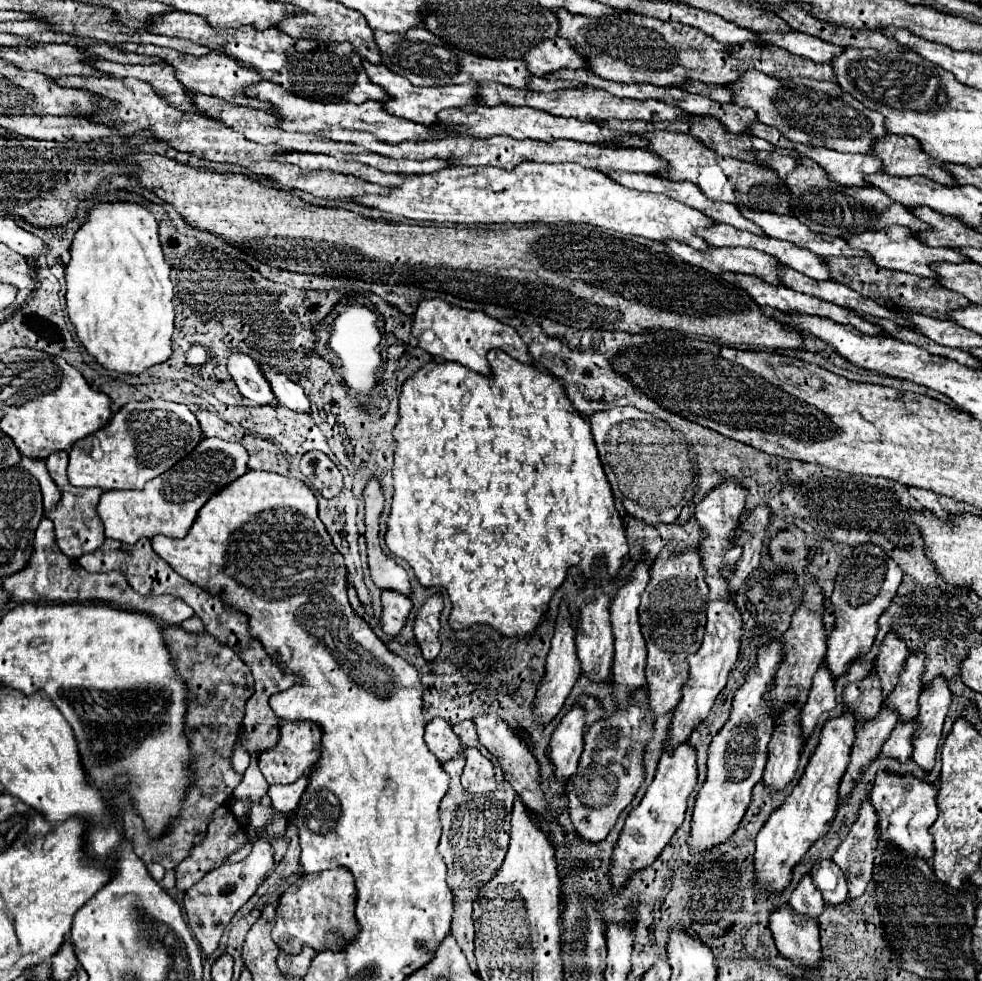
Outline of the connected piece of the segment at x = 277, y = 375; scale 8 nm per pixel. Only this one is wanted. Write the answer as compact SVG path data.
M259 365L259 367L261 367L261 373L267 377L279 403L283 403L285 407L295 409L299 413L309 413L309 399L305 397L303 389L297 383L293 383L283 371L277 371L277 369L265 367L265 365Z

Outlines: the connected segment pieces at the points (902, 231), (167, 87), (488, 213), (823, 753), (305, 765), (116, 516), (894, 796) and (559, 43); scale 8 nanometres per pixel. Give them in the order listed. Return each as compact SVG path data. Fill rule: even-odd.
M893 225L889 229L883 229L883 231L865 231L865 233L859 233L859 235L849 235L845 237L847 243L855 249L863 249L871 255L871 259L879 265L879 267L885 267L885 269L895 269L895 271L905 271L905 273L913 273L913 275L919 275L919 277L931 277L931 279L937 279L937 273L931 269L933 263L939 263L939 261L951 261L951 255L959 255L957 251L947 251L943 255L943 259L939 257L941 249L933 249L929 245L925 245L911 229L905 229L905 227L899 227L899 225Z
M95 59L91 65L95 65L99 71L109 73L113 77L135 77L141 79L149 85L155 87L159 95L163 95L171 105L175 105L181 111L191 111L195 113L193 105L189 105L189 97L185 97L185 85L177 81L177 75L173 73L173 67L167 63L161 65L121 65L121 63L111 63L103 59Z
M293 153L281 157L287 163L301 165L301 169L331 169L337 173L351 173L371 183L391 187L389 197L363 197L357 201L365 207L375 207L393 215L401 215L415 221L437 221L437 223L587 223L603 229L613 229L627 235L639 235L651 241L675 239L691 245L697 251L709 249L709 243L697 235L697 229L713 227L713 221L697 209L689 209L665 195L641 193L627 189L621 183L605 177L605 173L595 169L583 169L575 163L525 163L517 169L497 169L485 167L465 167L455 165L429 175L405 175L405 173L381 173L359 161L339 161L329 155L315 153Z
M841 713L839 717L833 717L823 725L819 745L815 747L797 787L793 787L783 805L769 815L767 823L757 835L755 871L759 885L771 891L781 891L791 881L791 869L799 863L805 851L829 831L829 825L835 819L839 803L839 783L849 765L849 749L853 747L853 741L855 725L849 713Z
M279 719L279 741L273 749L259 755L259 769L267 783L295 783L303 773L307 773L315 761L321 757L321 737L323 731L317 723L307 721L285 721Z
M203 437L193 453L177 461L177 465L173 465L163 475L147 481L143 489L105 491L101 495L97 511L105 527L105 537L123 541L127 545L137 543L141 537L151 539L159 533L167 537L185 537L195 523L199 509L215 493L249 471L247 461L249 453L243 445L217 437Z
M877 771L871 803L879 815L879 835L885 841L891 841L897 849L903 849L907 855L929 859L933 855L933 837L929 835L929 827L937 819L937 785L917 779L913 773L893 773L893 771Z
M555 37L535 45L525 57L529 71L537 77L557 73L561 69L581 69L587 67L587 59L575 49L569 39Z

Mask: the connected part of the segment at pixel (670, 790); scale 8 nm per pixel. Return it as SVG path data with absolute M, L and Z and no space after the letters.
M685 743L673 749L673 753L661 753L655 779L647 787L641 803L625 819L625 827L615 845L615 851L611 857L611 879L615 889L623 887L623 883L633 871L645 869L657 859L661 849L669 843L671 833L677 831L679 825L683 823L687 799L695 789L695 785L697 785L697 755L693 745Z

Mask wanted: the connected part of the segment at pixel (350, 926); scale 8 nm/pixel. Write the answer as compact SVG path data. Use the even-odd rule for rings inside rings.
M335 867L311 875L301 875L279 899L275 927L271 931L273 941L287 953L299 953L301 945L311 945L319 951L325 943L327 931L339 931L345 939L357 933L355 909L355 879L345 867Z

